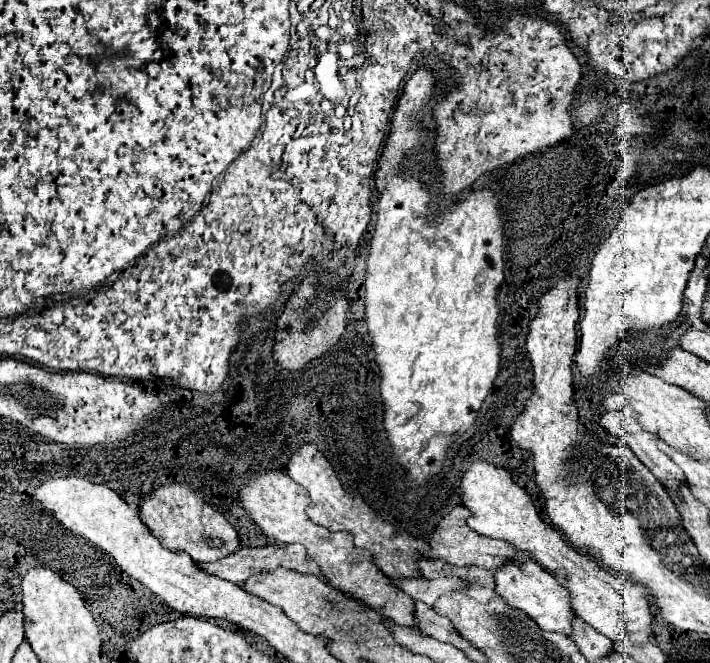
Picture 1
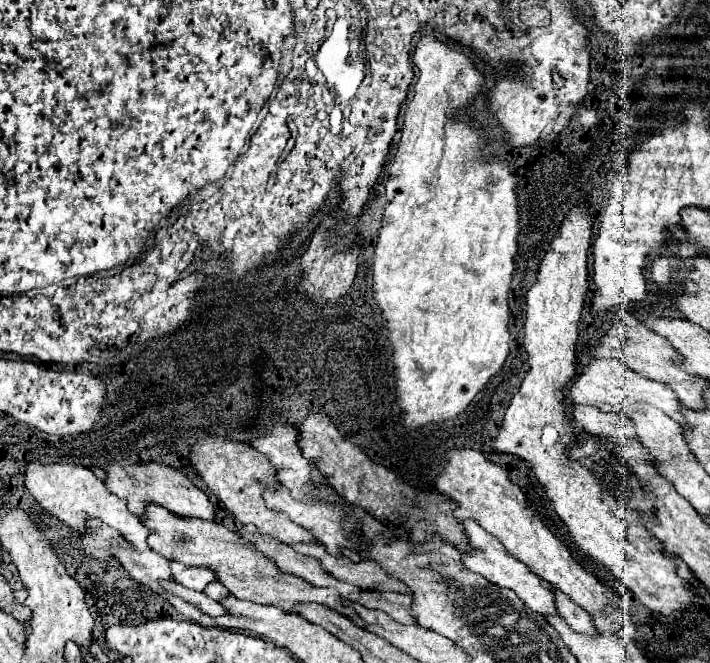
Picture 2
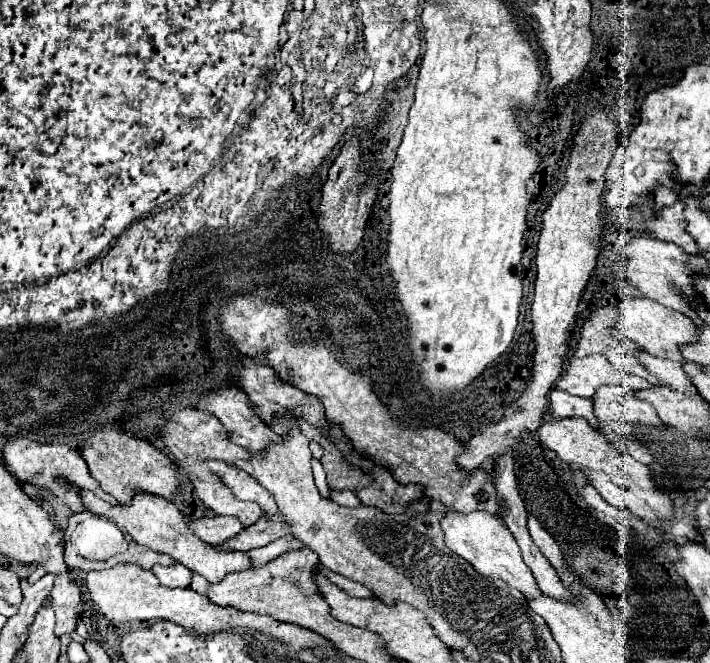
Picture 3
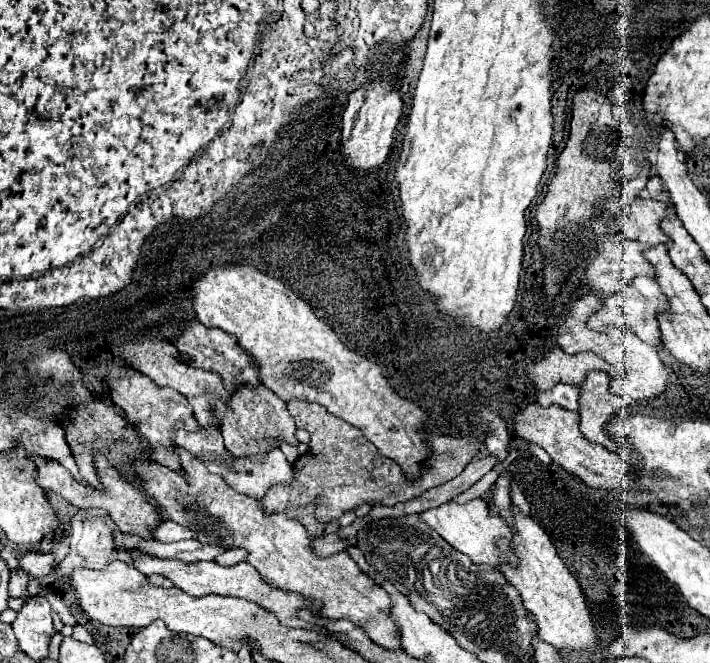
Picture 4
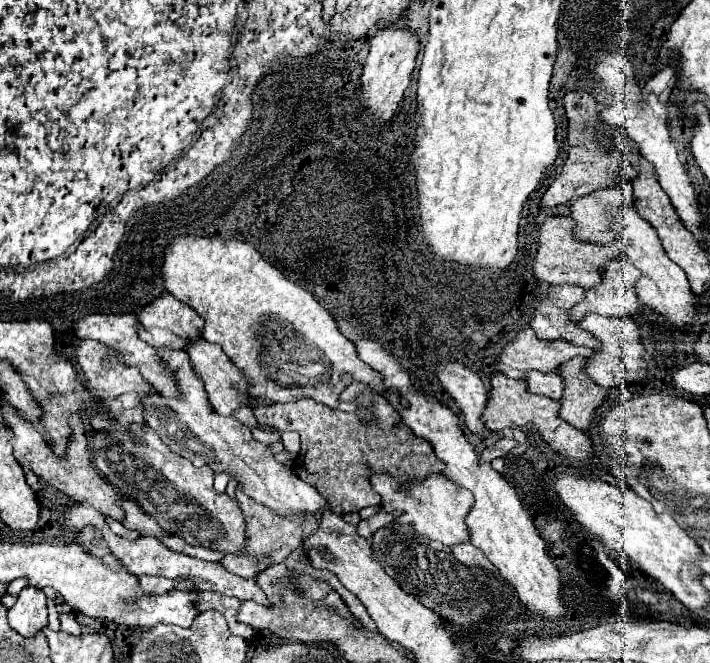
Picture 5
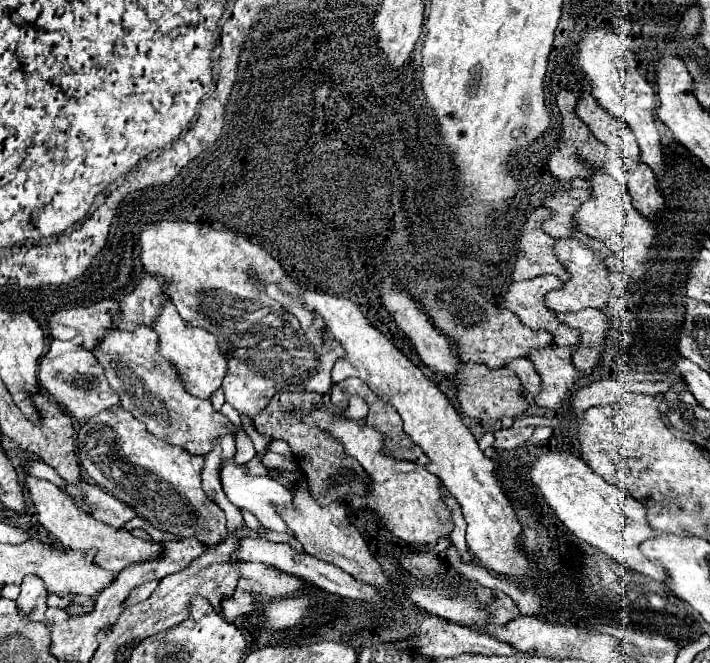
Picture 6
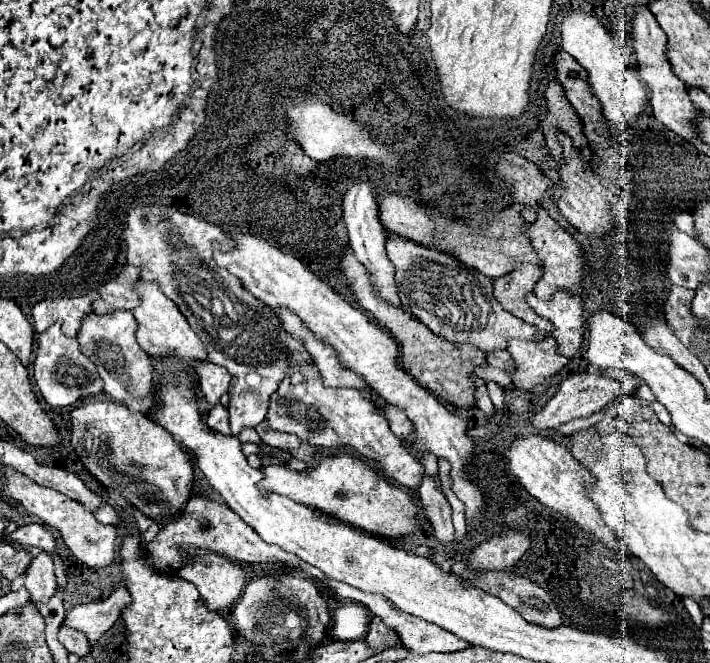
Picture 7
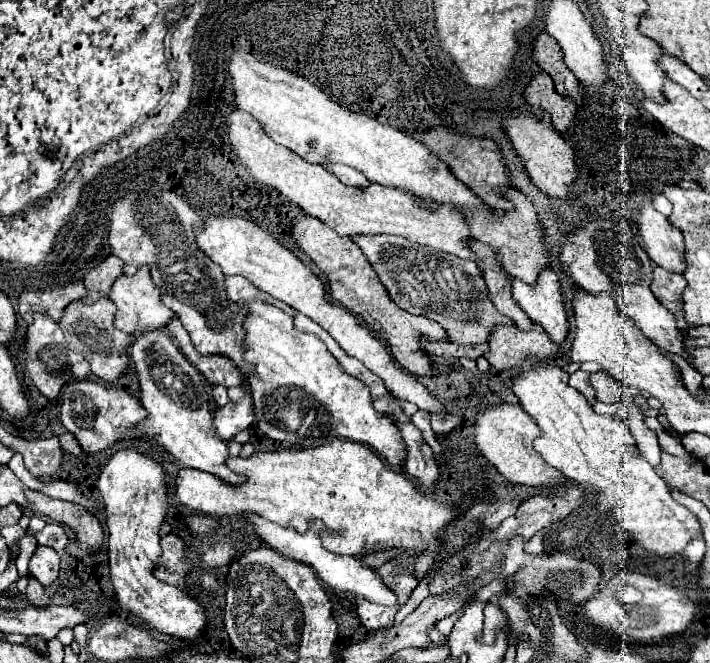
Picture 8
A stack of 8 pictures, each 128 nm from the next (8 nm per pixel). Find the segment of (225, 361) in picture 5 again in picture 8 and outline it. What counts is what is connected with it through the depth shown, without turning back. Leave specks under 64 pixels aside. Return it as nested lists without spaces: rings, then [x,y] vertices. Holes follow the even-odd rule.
[[[146,266],[138,268],[136,274],[132,276],[118,276],[116,282],[110,288],[108,298],[116,304],[116,316],[114,316],[114,326],[126,334],[138,334],[142,330],[154,330],[154,328],[164,328],[172,316],[176,316],[170,308],[164,306],[160,300],[160,292],[150,280],[150,270]]]

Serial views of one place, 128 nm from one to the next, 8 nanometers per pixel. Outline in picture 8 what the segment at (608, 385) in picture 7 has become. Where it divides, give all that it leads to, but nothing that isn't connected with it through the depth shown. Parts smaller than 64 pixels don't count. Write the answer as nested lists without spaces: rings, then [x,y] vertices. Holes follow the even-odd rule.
[[[578,370],[578,372],[574,372],[574,374],[570,374],[570,384],[572,384],[572,388],[576,388],[576,390],[580,390],[586,398],[588,398],[588,402],[592,404],[594,402],[594,388],[588,384],[588,374],[586,372],[582,372],[582,370]]]

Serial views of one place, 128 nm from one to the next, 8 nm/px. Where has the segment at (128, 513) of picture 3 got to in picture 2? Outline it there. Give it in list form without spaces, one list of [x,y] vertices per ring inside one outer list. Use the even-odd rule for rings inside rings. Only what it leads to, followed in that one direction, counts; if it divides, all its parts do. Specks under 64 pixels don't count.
[[[148,504],[142,516],[142,524],[152,532],[148,536],[148,546],[162,556],[168,556],[172,562],[182,562],[186,566],[204,566],[212,568],[216,572],[216,580],[228,588],[230,594],[234,594],[240,600],[260,602],[260,604],[272,604],[278,606],[284,612],[292,610],[292,604],[296,602],[318,602],[328,608],[334,608],[336,612],[348,616],[358,626],[364,626],[364,622],[358,618],[358,614],[352,608],[342,606],[342,596],[334,588],[316,588],[308,584],[306,580],[284,574],[276,568],[276,564],[270,558],[264,558],[260,552],[252,550],[252,546],[238,538],[232,530],[224,528],[218,522],[212,520],[184,520],[182,516],[172,516],[166,508],[160,508],[158,504]]]

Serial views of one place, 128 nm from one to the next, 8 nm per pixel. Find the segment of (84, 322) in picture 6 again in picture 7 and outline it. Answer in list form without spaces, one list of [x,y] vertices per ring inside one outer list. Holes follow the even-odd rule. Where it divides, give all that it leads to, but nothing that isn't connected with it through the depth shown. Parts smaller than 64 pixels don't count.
[[[96,292],[76,296],[76,298],[54,298],[54,300],[42,300],[32,306],[32,324],[36,332],[44,332],[54,322],[62,320],[62,330],[66,336],[74,338],[80,320],[84,314],[88,314],[92,308],[92,300],[96,298]]]

